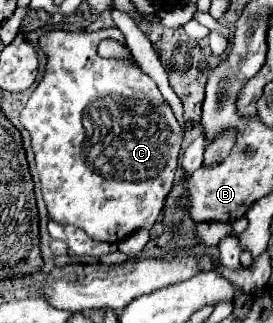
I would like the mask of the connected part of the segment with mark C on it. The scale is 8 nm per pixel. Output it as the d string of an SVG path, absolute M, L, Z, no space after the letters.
M118 27L96 33L46 33L38 43L48 55L46 75L22 109L20 123L30 133L42 197L52 221L76 225L96 241L118 243L138 229L152 229L156 223L164 209L164 201L174 187L184 135L156 83L142 73L132 59L104 59L96 53L98 43L104 39L114 39L122 45L126 43Z

